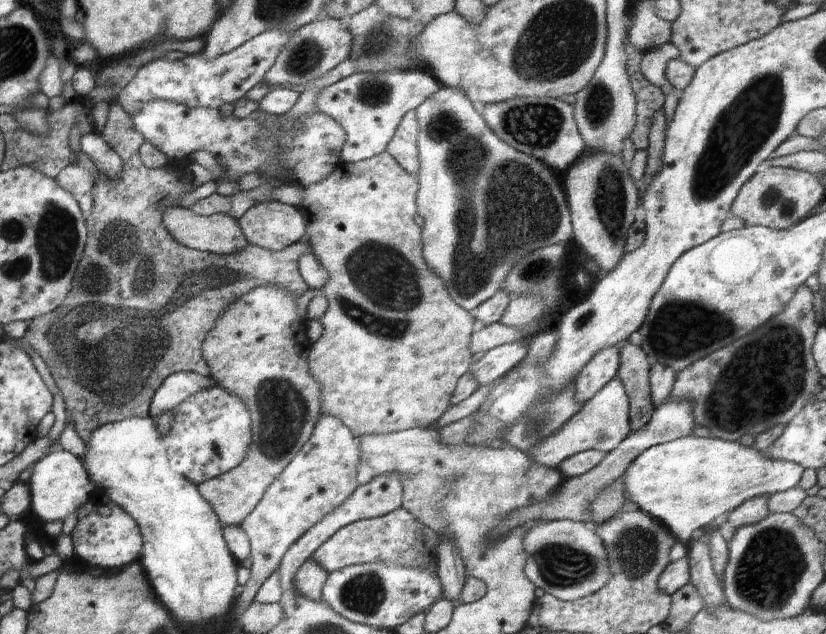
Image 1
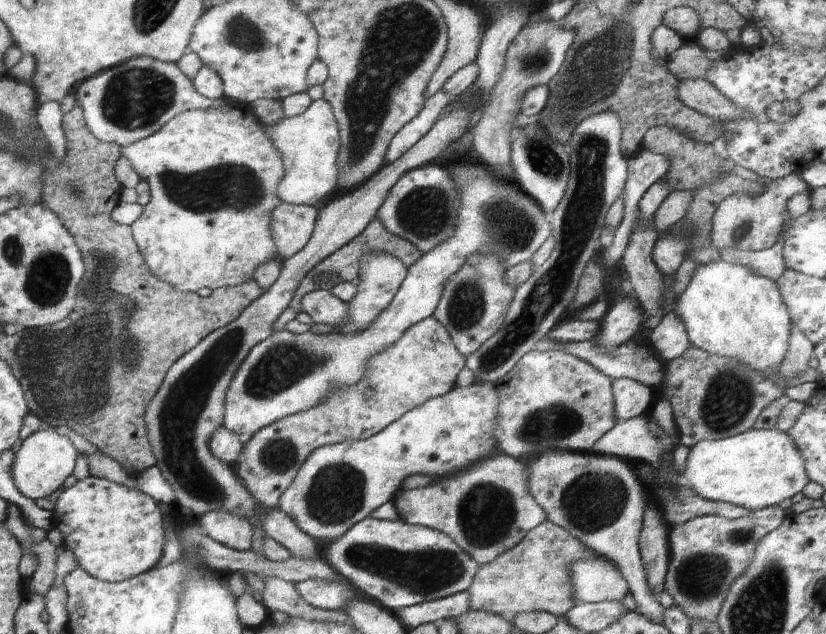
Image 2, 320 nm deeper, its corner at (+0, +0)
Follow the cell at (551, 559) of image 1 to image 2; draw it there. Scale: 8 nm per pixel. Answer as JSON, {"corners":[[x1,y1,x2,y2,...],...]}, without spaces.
{"corners":[[578,561,571,565,573,595,582,603,621,601,629,592,619,568,611,561]]}

